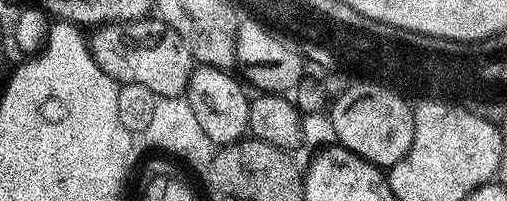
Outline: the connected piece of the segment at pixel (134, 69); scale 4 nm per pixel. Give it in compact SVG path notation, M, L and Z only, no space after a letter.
M143 24L142 27L132 26L129 30L107 29L107 32L91 35L88 43L94 60L119 85L135 84L140 80L140 86L148 86L148 90L160 98L185 97L190 75L195 68L189 65L189 57L178 38L173 33L165 32L161 25Z

